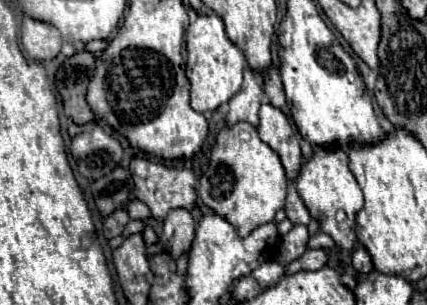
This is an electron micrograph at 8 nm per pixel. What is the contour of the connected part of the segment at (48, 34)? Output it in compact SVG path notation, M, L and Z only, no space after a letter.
M24 17L20 37L26 53L30 55L30 59L36 59L36 61L50 61L58 57L62 47L60 31L54 25L34 21L30 17Z

